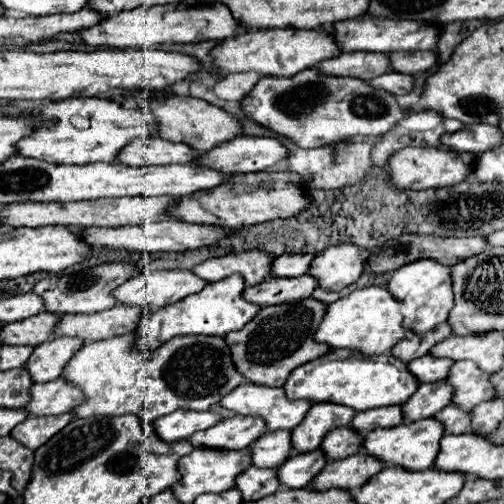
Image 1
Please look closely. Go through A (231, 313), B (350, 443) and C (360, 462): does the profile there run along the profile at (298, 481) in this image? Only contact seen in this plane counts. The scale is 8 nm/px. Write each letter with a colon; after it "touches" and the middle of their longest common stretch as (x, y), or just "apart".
A: apart
B: touches (323, 454)
C: touches (317, 473)

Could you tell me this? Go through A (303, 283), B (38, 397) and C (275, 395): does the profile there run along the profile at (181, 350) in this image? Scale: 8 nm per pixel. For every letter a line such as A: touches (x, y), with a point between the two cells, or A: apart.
A: apart
B: touches (77, 388)
C: touches (230, 392)

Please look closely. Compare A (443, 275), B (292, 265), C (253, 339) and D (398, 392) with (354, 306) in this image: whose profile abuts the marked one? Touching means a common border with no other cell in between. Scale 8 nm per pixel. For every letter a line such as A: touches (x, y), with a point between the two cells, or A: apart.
A: touches (395, 298)
B: apart
C: touches (315, 331)
D: touches (359, 352)

